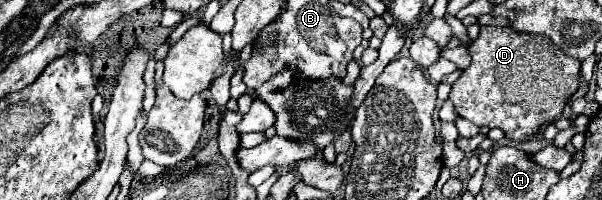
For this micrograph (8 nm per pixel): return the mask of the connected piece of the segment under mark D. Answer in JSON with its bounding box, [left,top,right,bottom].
[449,27,581,141]

